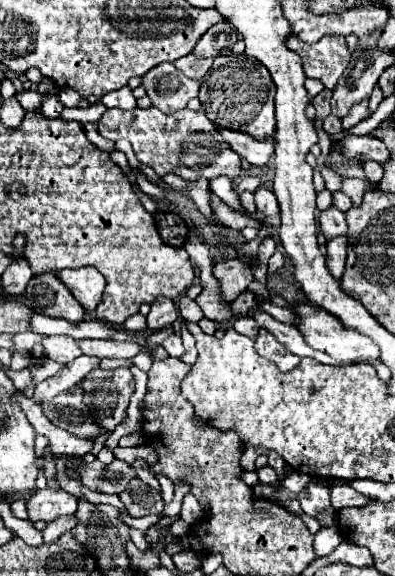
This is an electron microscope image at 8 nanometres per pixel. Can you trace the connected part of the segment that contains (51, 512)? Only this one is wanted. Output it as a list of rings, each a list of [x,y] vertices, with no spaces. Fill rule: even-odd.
[[[52,489],[34,491],[26,499],[28,521],[32,521],[32,523],[46,521],[48,523],[48,521],[54,521],[62,515],[74,515],[76,505],[78,505],[78,499],[62,489],[58,489],[58,491],[52,491]]]

